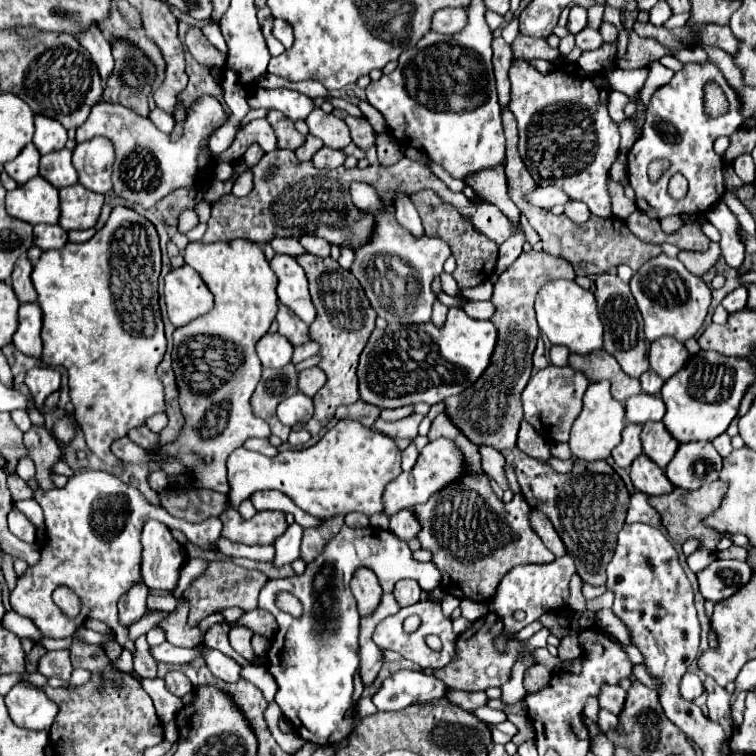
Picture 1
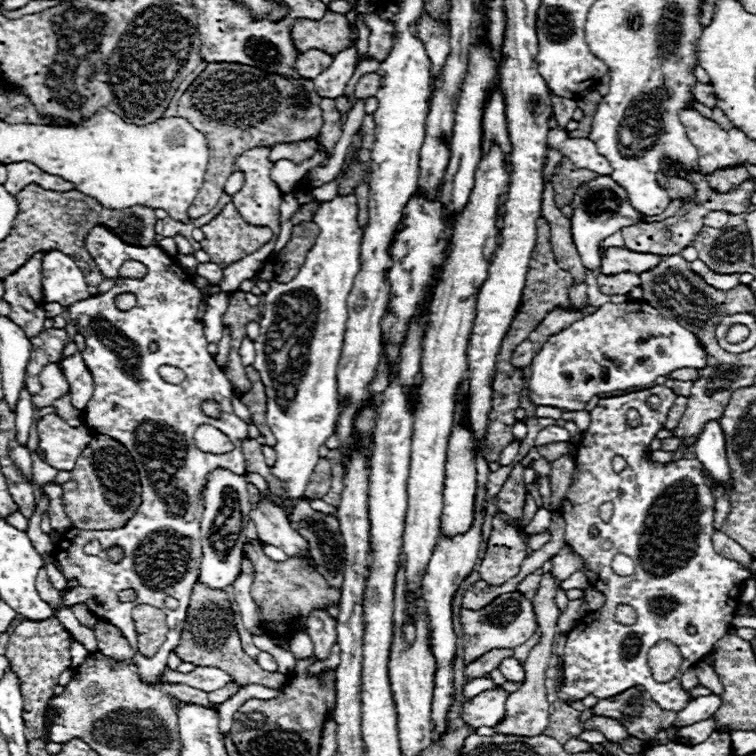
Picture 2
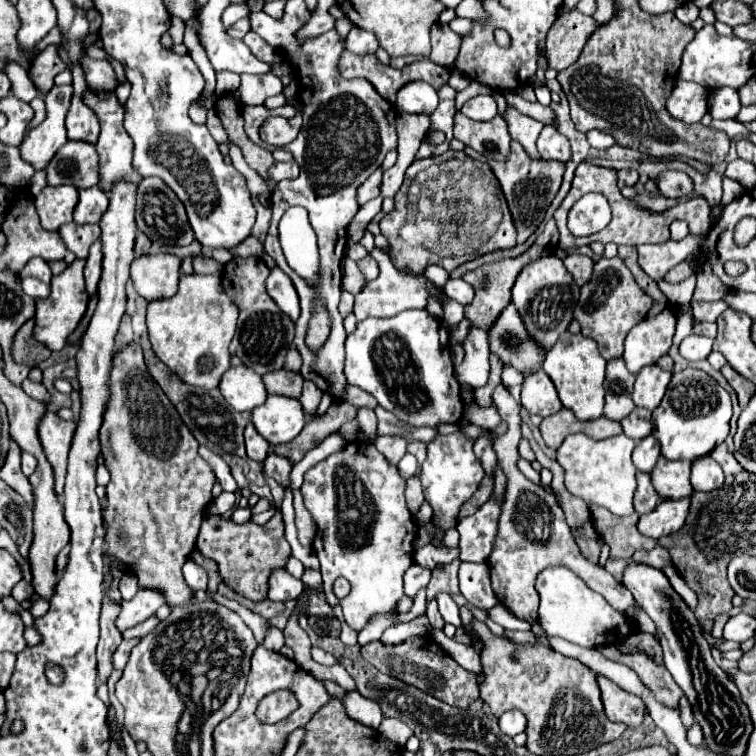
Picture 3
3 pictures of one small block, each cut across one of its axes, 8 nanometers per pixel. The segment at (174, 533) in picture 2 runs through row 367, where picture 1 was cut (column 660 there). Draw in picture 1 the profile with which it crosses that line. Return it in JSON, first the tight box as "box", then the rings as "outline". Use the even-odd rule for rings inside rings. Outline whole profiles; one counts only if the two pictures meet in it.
{"box":[628,60,744,218],"outline":[[[708,60],[704,66],[698,64],[686,64],[680,72],[674,74],[674,78],[658,88],[648,104],[646,110],[646,122],[642,126],[640,138],[634,142],[634,146],[628,152],[628,180],[636,192],[636,206],[642,212],[652,212],[650,218],[664,218],[672,214],[704,214],[710,210],[718,200],[722,200],[726,186],[724,186],[724,160],[718,156],[712,148],[714,140],[718,136],[730,136],[740,128],[744,118],[738,112],[740,102],[736,92],[726,84],[722,72]],[[708,82],[718,84],[728,102],[730,110],[720,116],[708,116],[704,108],[704,88]],[[652,160],[670,160],[670,168],[662,174],[660,180],[652,182],[648,178],[648,166]],[[674,172],[682,172],[688,180],[688,194],[682,200],[674,200],[668,196],[668,180]]]}

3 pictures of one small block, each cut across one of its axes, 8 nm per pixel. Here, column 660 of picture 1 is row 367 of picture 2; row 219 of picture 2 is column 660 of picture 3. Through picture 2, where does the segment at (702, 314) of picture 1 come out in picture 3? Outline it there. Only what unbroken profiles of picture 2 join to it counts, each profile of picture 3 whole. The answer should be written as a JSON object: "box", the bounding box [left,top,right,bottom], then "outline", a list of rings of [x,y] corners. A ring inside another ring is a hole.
{"box":[624,306,676,374],"outline":[[[668,306],[656,318],[646,318],[636,324],[624,342],[624,362],[632,374],[638,374],[642,366],[656,364],[660,356],[668,354],[672,346],[676,316]]]}

